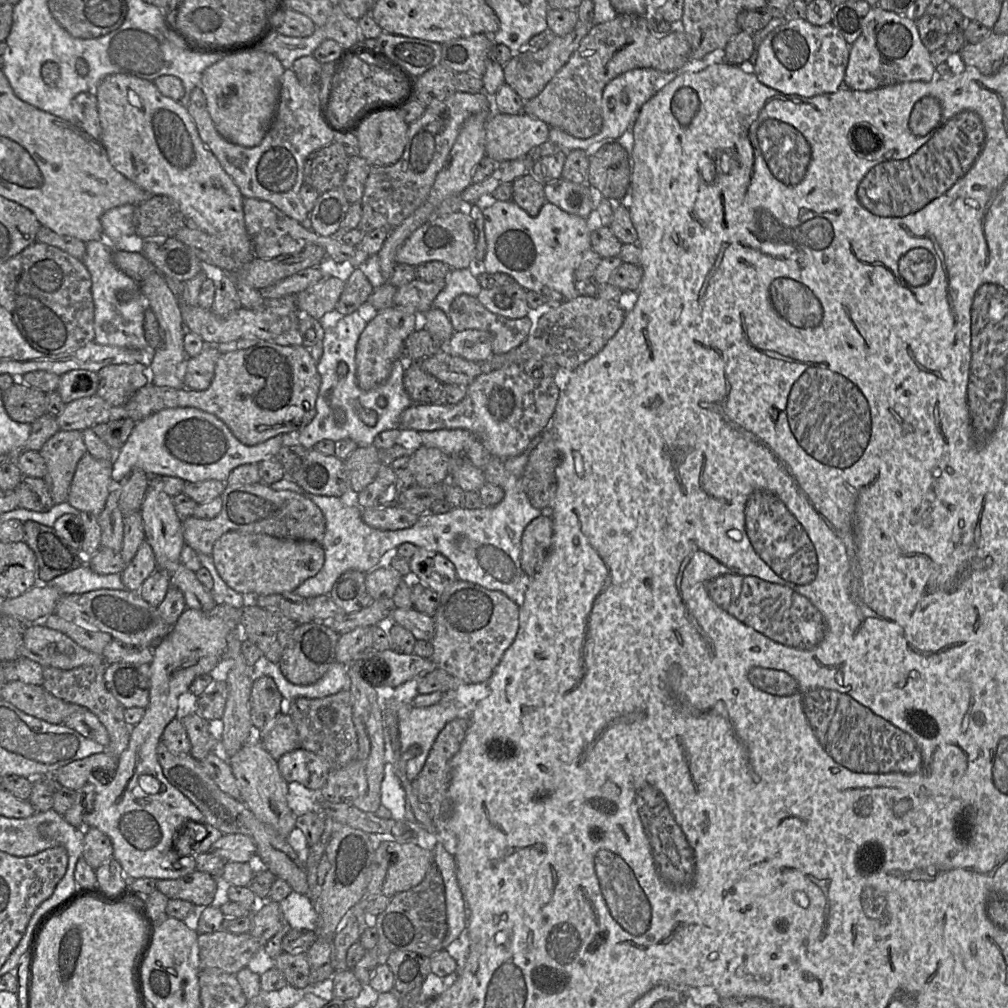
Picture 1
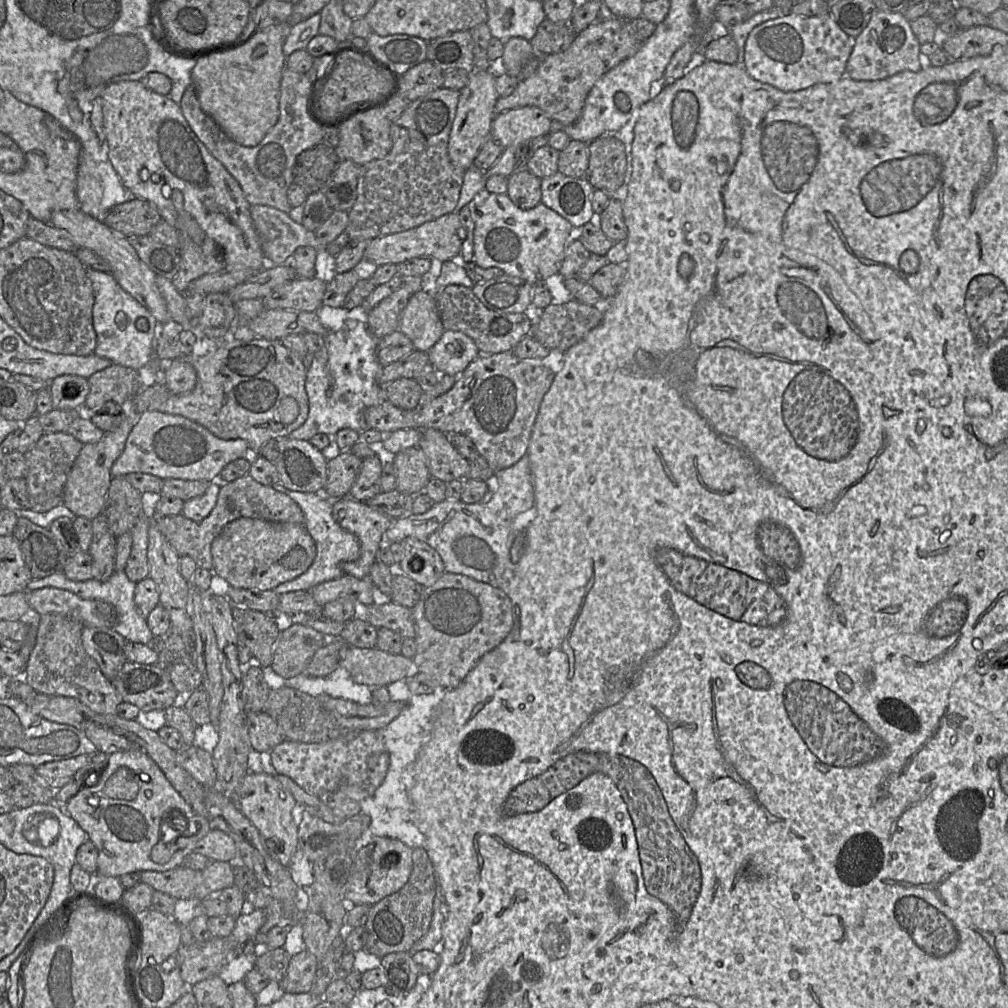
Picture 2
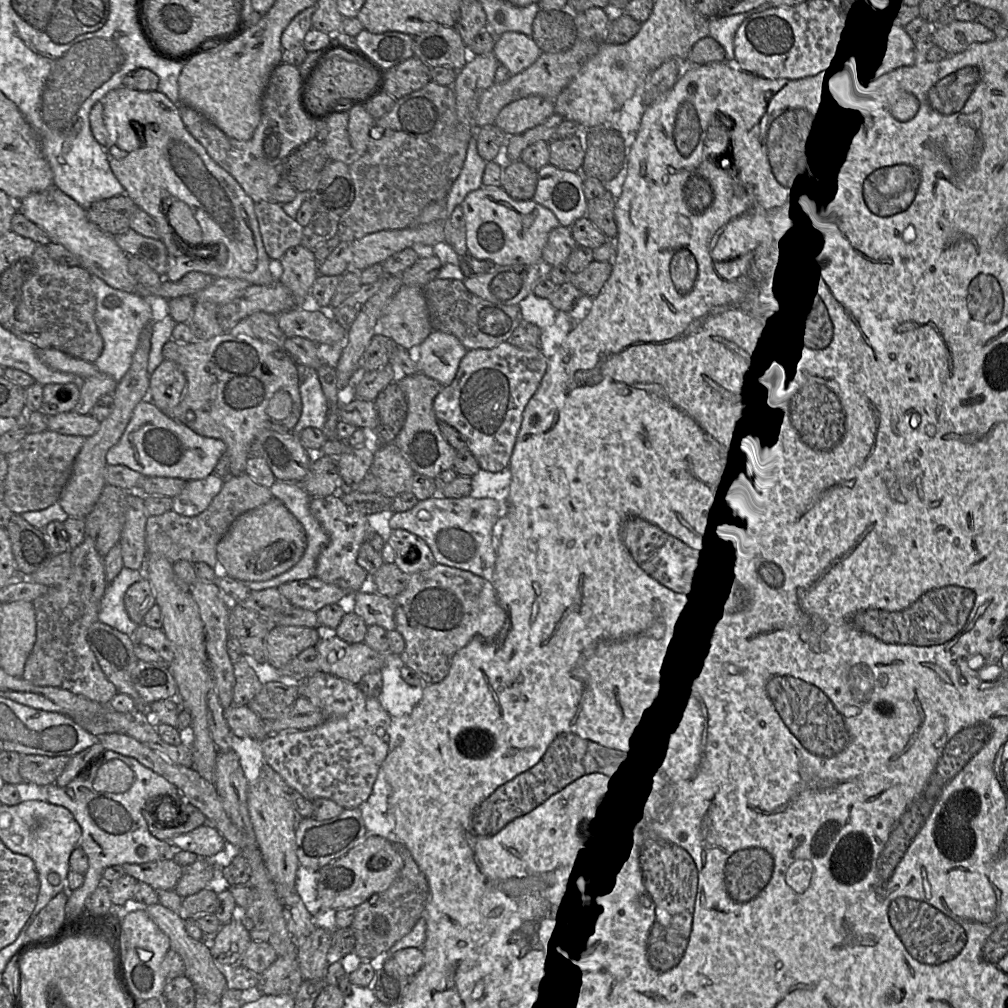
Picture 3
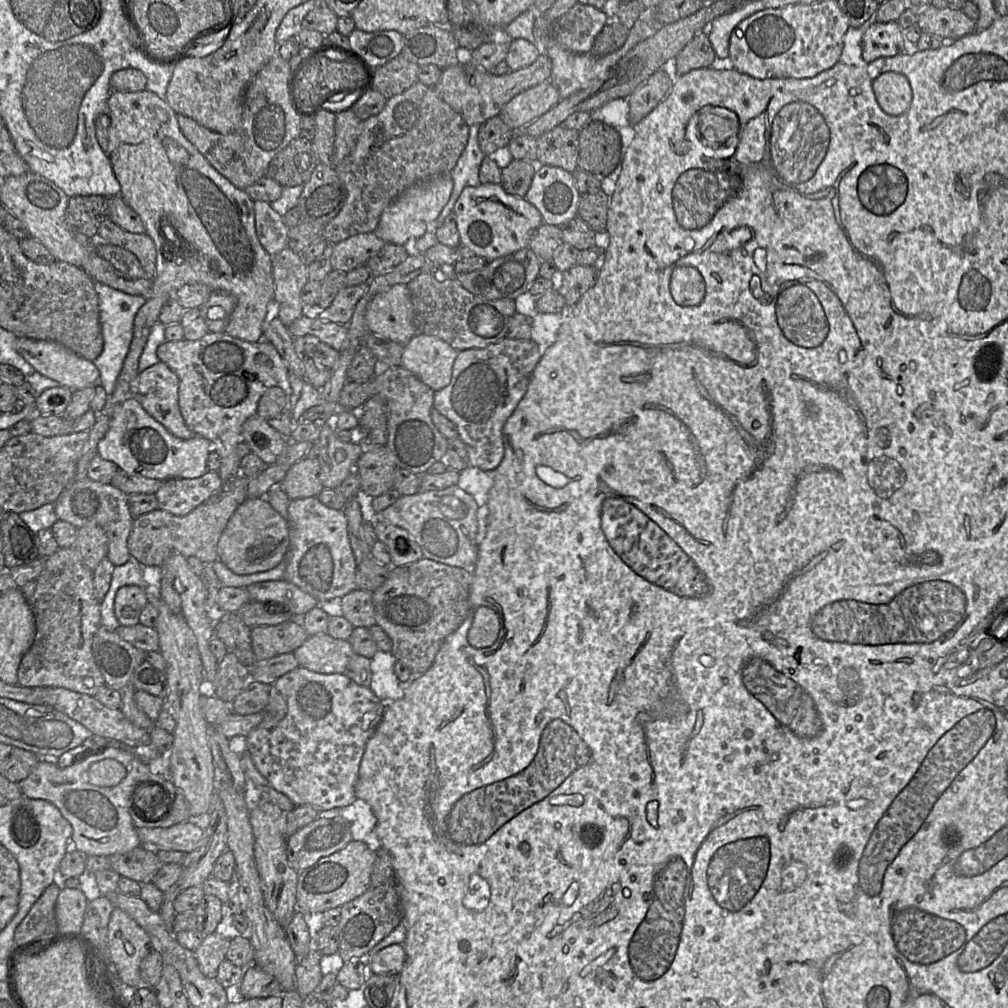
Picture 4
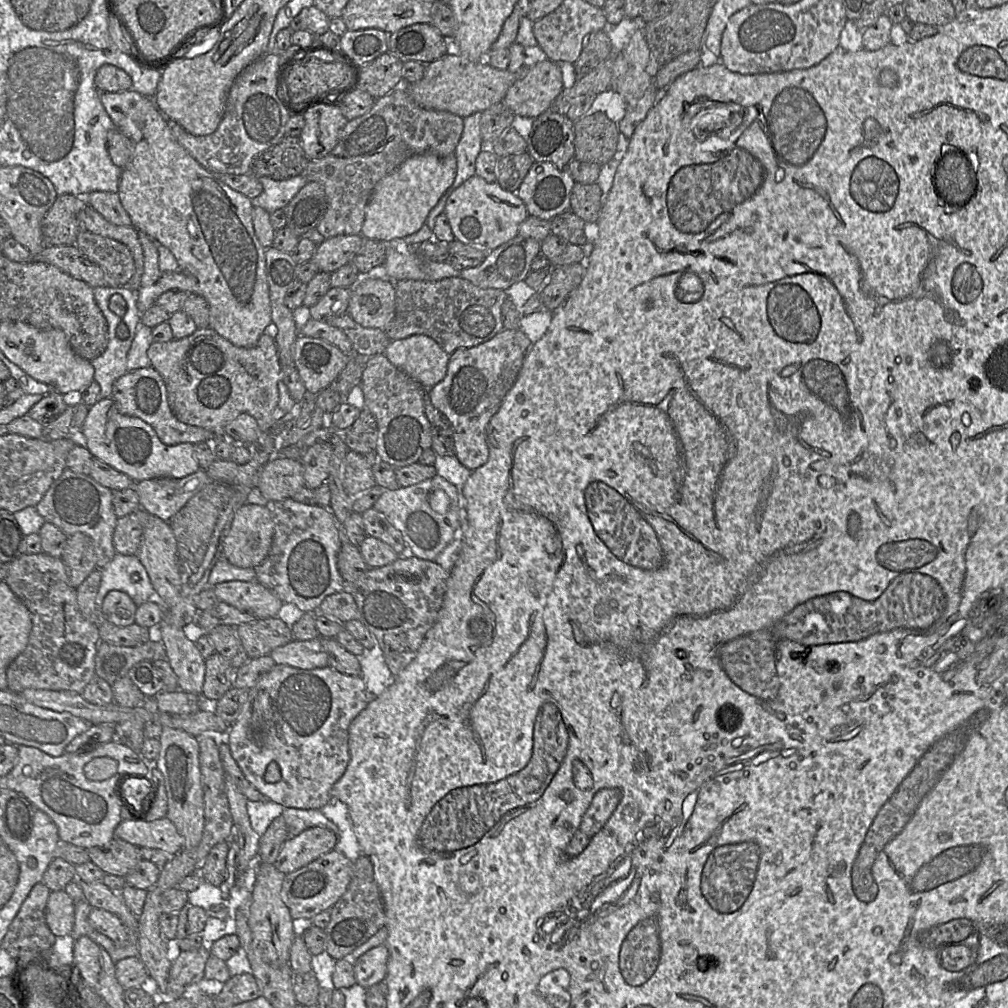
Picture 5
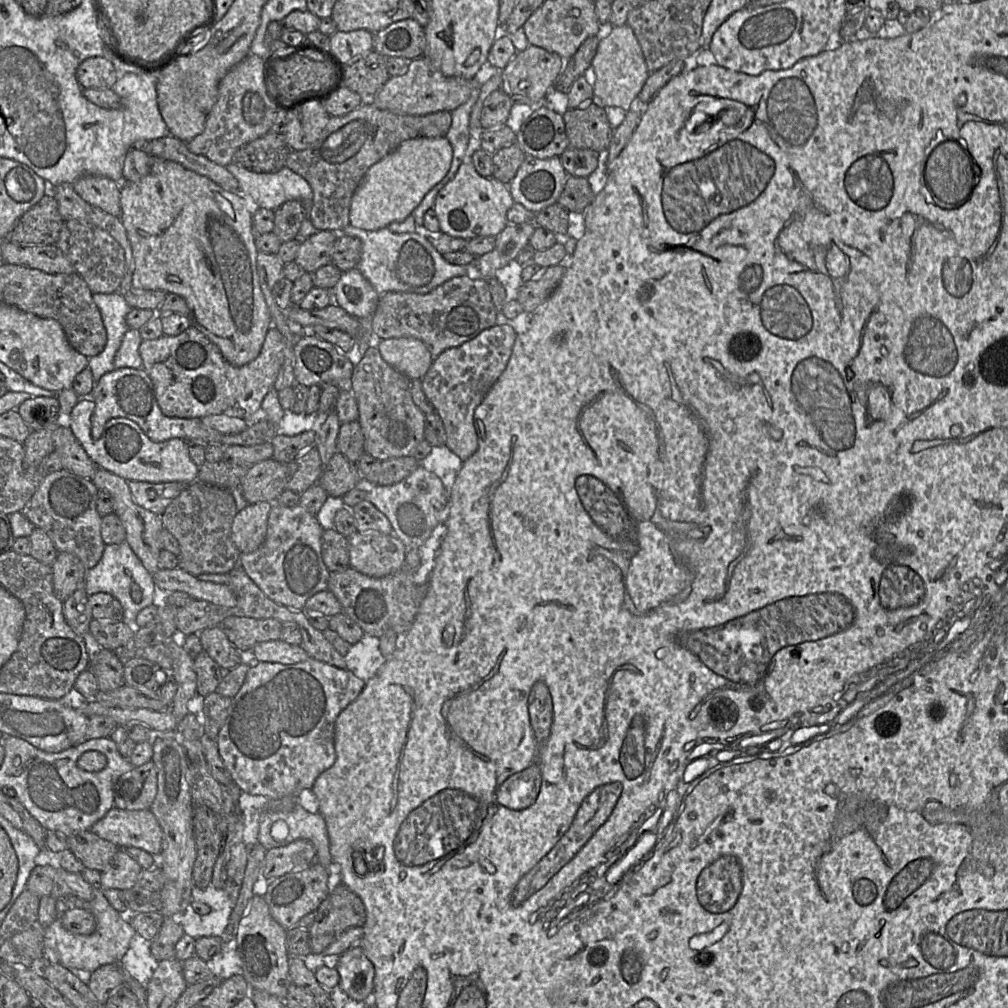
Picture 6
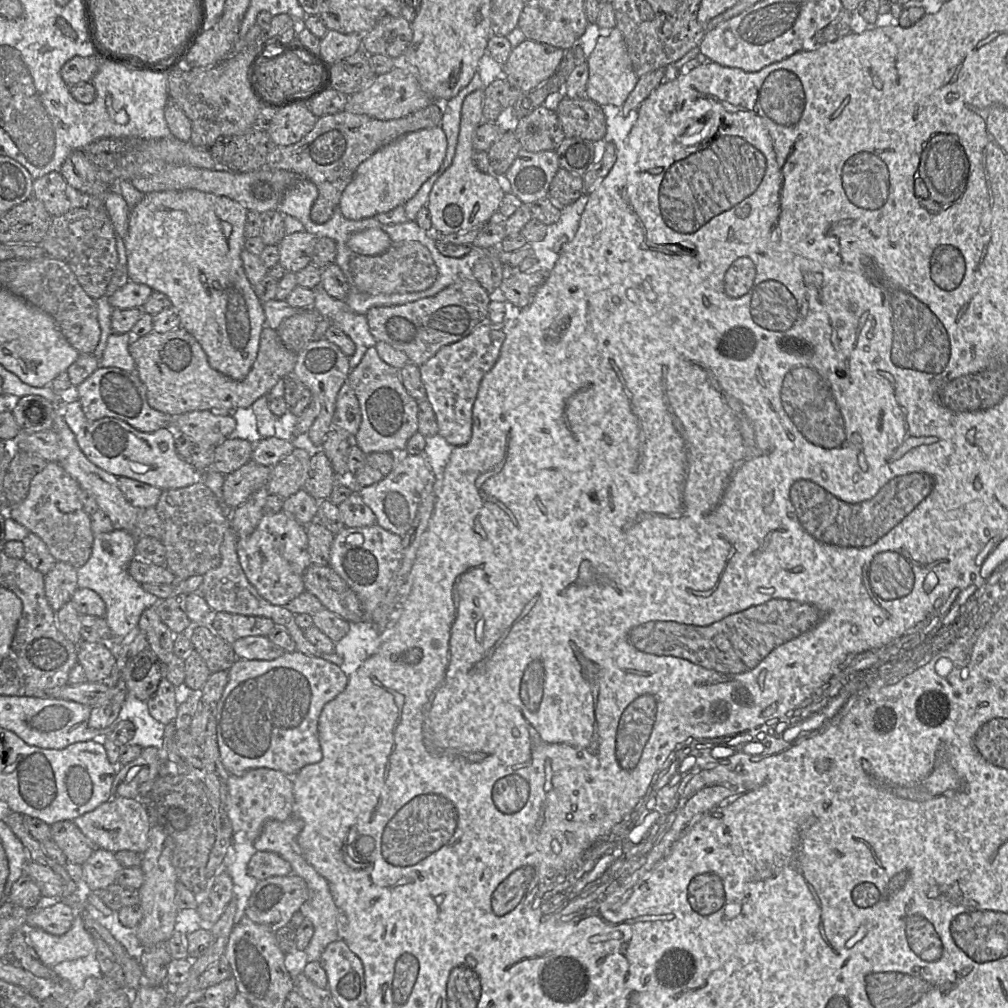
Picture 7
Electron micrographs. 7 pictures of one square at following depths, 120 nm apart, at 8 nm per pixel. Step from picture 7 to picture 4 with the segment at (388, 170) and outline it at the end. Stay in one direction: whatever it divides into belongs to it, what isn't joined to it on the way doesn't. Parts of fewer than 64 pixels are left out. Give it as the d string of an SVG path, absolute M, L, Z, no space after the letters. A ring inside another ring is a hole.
M450 173L440 175L406 189L382 213L374 234L385 243L404 245L410 238L420 238L431 227L447 204L453 188Z

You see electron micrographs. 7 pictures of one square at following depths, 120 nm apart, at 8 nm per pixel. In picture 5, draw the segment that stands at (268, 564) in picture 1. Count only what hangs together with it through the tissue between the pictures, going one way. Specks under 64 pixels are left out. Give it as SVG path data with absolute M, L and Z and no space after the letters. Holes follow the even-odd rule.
M246 503L231 522L222 555L234 566L254 568L268 556L273 536L272 508Z

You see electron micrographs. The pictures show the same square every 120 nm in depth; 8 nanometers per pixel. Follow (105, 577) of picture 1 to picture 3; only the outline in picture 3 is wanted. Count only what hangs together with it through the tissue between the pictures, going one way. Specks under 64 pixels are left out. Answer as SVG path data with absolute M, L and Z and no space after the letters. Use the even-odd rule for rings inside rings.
M123 567L117 577L107 585L100 602L98 621L102 622L129 637L132 636L138 624L133 622L124 605L124 595L127 589L141 580L138 570Z

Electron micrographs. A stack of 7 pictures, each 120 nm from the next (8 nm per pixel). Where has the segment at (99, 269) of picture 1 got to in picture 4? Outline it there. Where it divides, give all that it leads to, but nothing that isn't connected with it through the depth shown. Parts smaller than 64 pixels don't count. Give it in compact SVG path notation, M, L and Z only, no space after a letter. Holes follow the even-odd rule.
M95 282L94 288L98 296L103 350L93 363L100 373L99 384L110 395L114 391L116 381L132 342L135 315L140 307L145 304L146 299L140 295L127 294L100 282Z

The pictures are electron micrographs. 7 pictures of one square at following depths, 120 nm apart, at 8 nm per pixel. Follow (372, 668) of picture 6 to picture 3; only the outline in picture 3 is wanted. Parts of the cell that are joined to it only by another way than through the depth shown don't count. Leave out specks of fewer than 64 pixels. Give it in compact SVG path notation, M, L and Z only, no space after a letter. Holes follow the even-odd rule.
M387 654L387 665L381 670L382 691L378 700L391 717L388 728L389 750L398 747L404 736L405 716L408 716L423 695L422 687L408 685L401 677L400 655Z

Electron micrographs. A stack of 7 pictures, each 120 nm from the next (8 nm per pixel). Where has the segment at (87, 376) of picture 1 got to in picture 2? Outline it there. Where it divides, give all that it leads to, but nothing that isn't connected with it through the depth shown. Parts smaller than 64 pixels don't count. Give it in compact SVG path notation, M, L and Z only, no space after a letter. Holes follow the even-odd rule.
M65 374L48 383L53 409L80 409L89 393L88 380L82 376Z

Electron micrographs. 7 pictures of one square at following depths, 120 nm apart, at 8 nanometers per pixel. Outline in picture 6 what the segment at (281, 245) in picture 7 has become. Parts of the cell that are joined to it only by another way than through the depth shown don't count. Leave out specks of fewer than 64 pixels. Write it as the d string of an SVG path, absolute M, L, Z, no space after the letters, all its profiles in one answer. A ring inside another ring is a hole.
M318 230L305 240L301 240L295 262L305 272L315 272L320 267L332 264L331 254L335 241L342 232Z

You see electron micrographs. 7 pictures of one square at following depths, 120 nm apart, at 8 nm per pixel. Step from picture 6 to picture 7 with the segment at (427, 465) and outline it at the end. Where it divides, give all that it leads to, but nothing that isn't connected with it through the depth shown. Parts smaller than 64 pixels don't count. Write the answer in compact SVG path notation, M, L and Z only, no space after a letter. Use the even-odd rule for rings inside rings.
M439 434L425 437L424 456L431 466L434 476L433 495L435 501L442 490L445 467L453 448L454 447Z

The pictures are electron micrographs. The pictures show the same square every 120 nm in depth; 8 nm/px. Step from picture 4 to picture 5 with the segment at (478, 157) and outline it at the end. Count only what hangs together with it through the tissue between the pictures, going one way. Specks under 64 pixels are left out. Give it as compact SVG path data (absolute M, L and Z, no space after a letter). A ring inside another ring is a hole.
M476 112L463 118L463 132L454 152L457 163L456 176L452 185L444 192L425 221L431 229L434 228L436 218L444 212L446 201L453 191L475 175L477 156L484 149L480 128L481 116L482 112Z

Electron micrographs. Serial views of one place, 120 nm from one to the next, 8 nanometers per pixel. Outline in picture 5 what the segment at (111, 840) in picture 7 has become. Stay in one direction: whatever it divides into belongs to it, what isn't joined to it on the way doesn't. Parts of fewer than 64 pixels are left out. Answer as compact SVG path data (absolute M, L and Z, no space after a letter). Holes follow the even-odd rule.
M168 818L154 821L122 820L114 831L119 838L139 848L159 849L174 856L184 849L185 840Z

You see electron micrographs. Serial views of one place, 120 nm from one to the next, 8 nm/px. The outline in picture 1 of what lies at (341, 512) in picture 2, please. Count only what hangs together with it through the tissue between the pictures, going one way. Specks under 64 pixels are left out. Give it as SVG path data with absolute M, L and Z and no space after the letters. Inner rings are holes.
M398 506L382 509L363 508L361 515L368 526L383 531L410 528L420 516Z

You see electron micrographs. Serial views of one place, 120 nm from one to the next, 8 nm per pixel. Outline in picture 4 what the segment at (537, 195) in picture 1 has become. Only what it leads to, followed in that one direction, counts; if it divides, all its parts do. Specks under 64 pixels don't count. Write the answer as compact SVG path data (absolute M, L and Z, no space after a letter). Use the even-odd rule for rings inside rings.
M512 160L501 169L501 185L510 195L525 198L529 190L533 176L536 172L536 164L522 160Z

